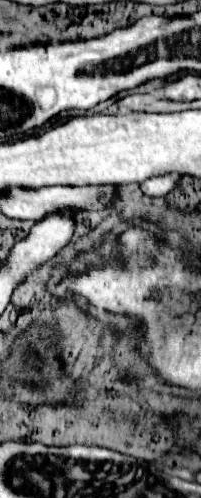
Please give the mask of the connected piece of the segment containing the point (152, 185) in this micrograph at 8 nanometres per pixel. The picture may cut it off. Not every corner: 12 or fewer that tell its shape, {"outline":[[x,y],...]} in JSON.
{"outline":[[159,175],[139,187],[149,197],[175,189],[179,175]]}

